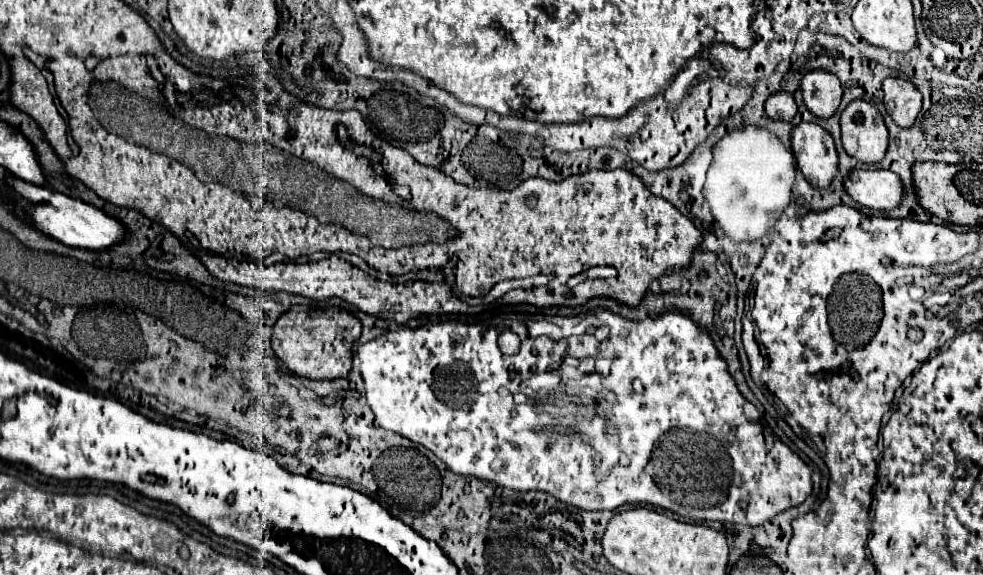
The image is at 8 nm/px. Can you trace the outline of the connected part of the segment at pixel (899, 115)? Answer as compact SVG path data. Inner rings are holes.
M889 77L883 81L883 93L883 103L891 119L899 127L911 127L921 111L921 93L915 85L899 77Z

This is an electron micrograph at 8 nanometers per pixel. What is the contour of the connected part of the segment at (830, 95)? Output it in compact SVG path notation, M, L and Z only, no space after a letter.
M823 69L809 71L801 79L801 91L803 91L803 101L807 109L821 119L833 117L843 95L839 79Z

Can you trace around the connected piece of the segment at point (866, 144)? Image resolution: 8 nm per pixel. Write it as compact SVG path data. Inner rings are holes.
M851 101L841 113L841 139L851 157L877 165L887 153L889 131L875 105Z

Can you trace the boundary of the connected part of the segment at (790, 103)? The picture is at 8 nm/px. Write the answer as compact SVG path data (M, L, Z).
M779 91L775 95L771 95L765 101L765 113L771 119L781 119L781 121L793 121L793 117L797 115L797 103L793 99L791 93L787 91Z

